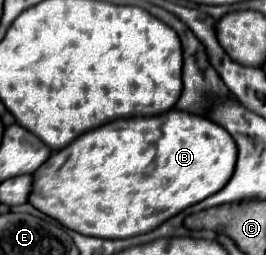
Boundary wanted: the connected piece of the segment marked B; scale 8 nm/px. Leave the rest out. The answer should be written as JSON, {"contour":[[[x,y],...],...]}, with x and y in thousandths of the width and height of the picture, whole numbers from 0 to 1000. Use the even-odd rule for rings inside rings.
{"contour":[[[635,431],[598,455],[455,463],[305,525],[237,588],[192,604],[139,667],[109,792],[282,910],[380,933],[492,933],[583,902],[665,831],[801,769],[876,690],[883,635],[891,565],[868,525],[778,455]]]}

